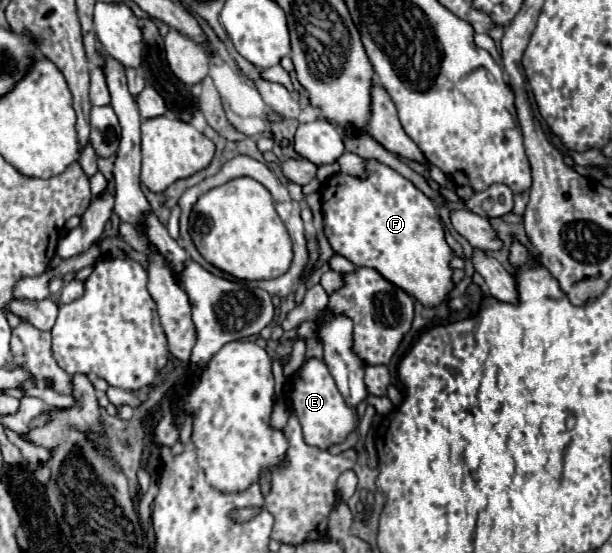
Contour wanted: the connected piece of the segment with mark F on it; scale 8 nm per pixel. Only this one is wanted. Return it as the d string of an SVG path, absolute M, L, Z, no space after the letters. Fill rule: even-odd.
M366 159L366 177L358 179L348 173L336 173L328 177L320 185L322 195L322 217L324 217L324 235L334 253L346 257L356 267L372 267L392 285L404 289L410 297L414 297L424 307L432 309L444 303L452 289L456 287L452 281L450 261L454 259L452 247L446 243L444 225L438 219L436 205L428 199L420 189L416 189L406 177L402 177L392 167Z

